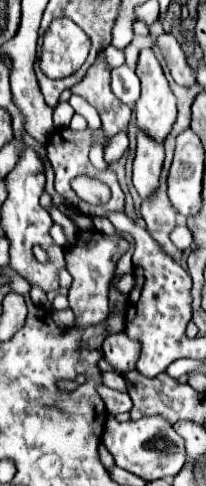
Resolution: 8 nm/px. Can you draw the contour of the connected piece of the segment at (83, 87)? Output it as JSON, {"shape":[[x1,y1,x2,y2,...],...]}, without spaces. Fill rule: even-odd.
{"shape":[[99,52,95,64,87,70,85,78,71,88,71,92,83,96,91,106,97,108,103,122,103,134,107,138,113,138,115,134,127,130,131,120,131,108,123,104,111,90,109,68,105,66,103,52]]}

